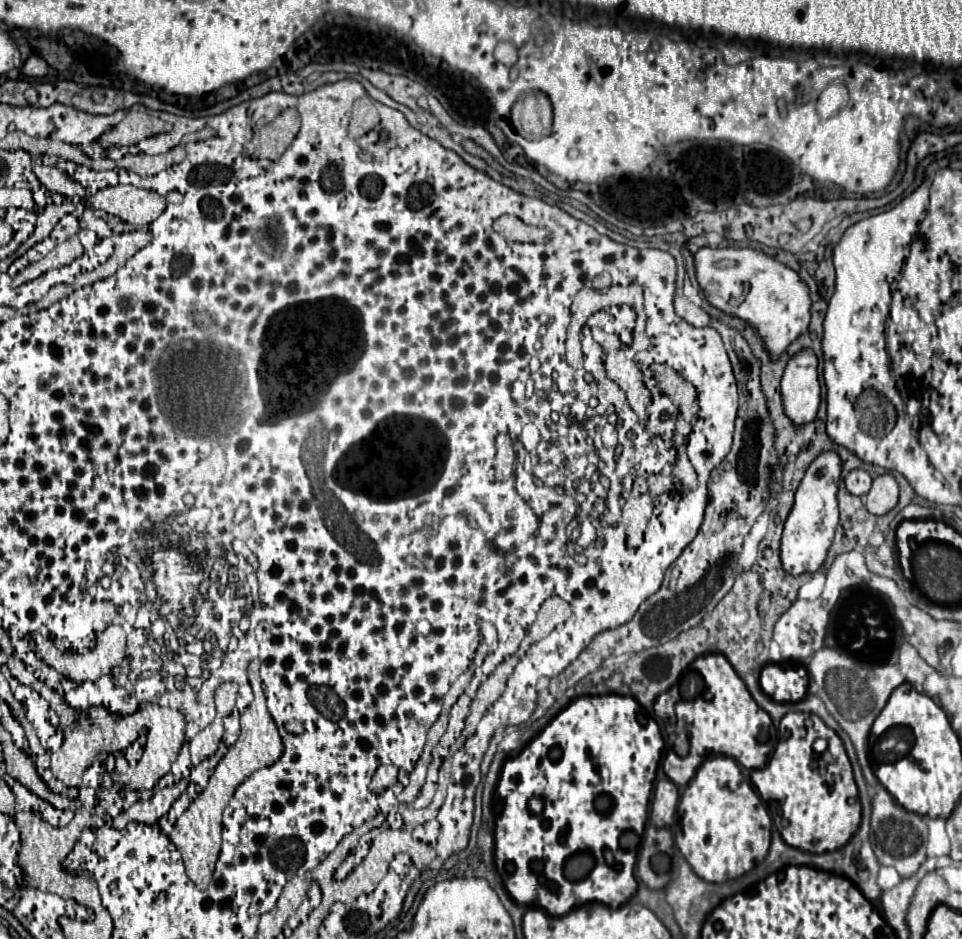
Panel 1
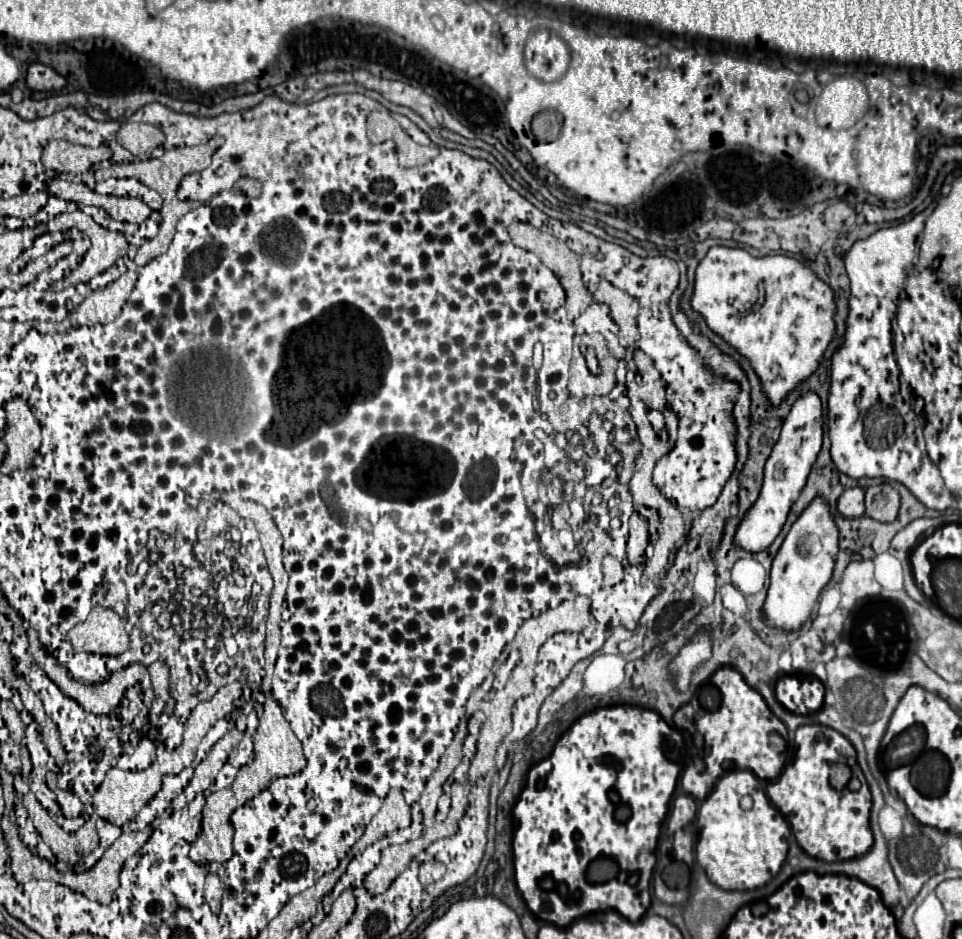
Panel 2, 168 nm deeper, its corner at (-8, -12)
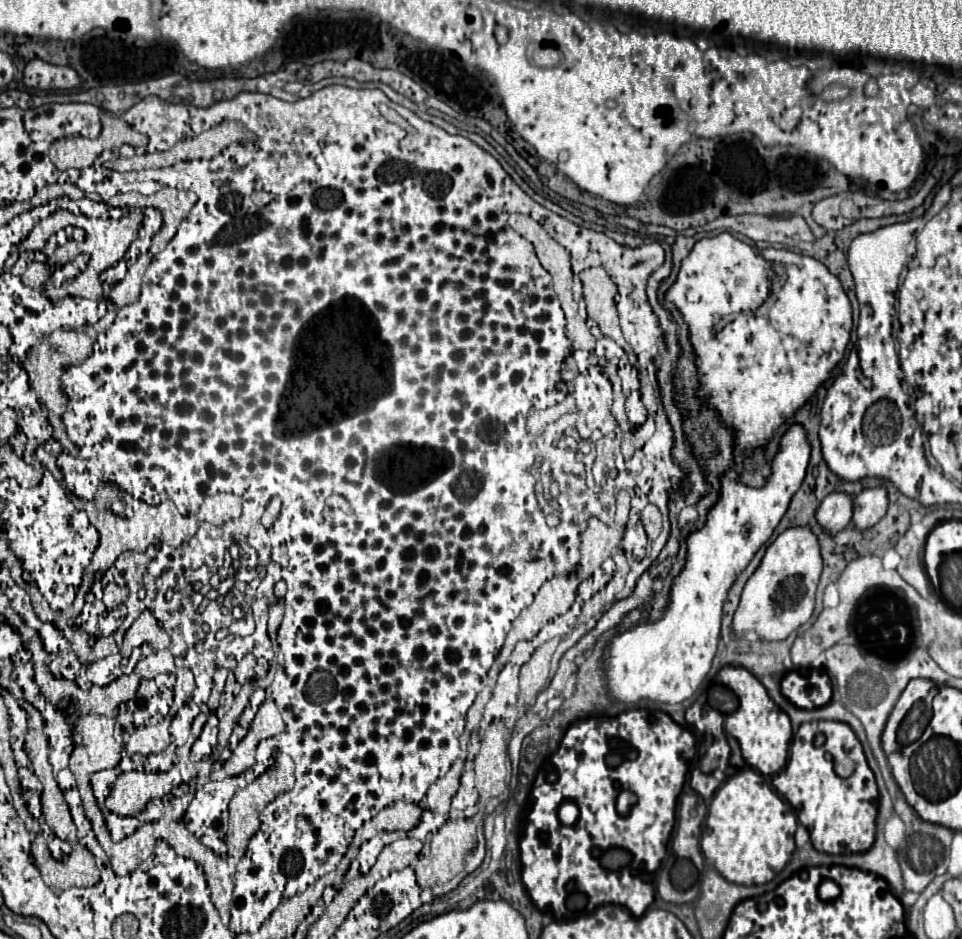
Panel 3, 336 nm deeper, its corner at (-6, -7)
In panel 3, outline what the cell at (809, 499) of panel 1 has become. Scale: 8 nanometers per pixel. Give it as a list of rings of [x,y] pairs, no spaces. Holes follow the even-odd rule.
[[[793,526],[781,532],[767,548],[761,566],[747,580],[739,608],[735,612],[733,628],[737,636],[757,632],[763,640],[783,640],[799,626],[803,626],[815,606],[815,588],[823,570],[819,540],[809,526]]]

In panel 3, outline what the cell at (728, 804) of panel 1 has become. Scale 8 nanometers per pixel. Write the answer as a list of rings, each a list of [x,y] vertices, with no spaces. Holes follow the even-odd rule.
[[[743,768],[727,778],[715,792],[701,834],[701,852],[707,864],[725,880],[745,886],[765,884],[771,882],[791,858],[795,850],[795,830],[797,818],[791,806],[777,796],[761,774]]]

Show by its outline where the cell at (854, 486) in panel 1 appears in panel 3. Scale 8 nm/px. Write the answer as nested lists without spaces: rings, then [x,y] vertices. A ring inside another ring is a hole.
[[[845,492],[829,494],[817,510],[817,520],[829,534],[837,534],[837,530],[843,530],[851,522],[851,518],[853,518],[853,496]]]

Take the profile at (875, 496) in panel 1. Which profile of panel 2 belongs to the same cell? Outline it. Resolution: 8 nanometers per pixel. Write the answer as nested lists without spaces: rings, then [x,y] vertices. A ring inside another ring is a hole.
[[[875,485],[865,489],[865,515],[881,521],[881,523],[891,523],[899,513],[899,493],[887,485]]]

